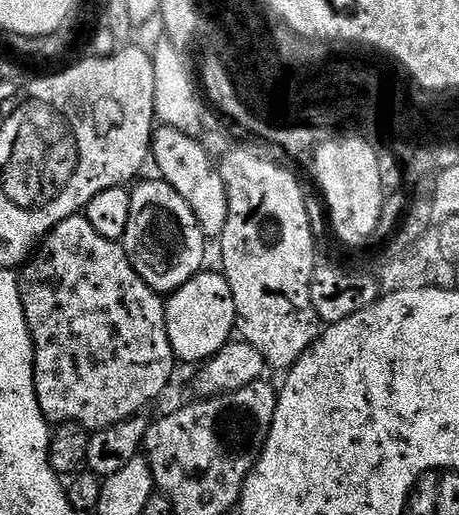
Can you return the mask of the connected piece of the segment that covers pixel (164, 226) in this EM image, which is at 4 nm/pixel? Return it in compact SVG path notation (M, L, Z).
M140 181L131 190L129 228L125 232L121 245L129 256L133 268L141 276L141 280L145 280L145 284L153 287L156 294L170 296L182 288L194 274L198 274L204 269L203 261L207 258L209 242L203 237L201 224L197 224L197 216L193 216L193 208L189 208L189 204L185 204L185 200L181 200L179 193L168 182L154 181Z

